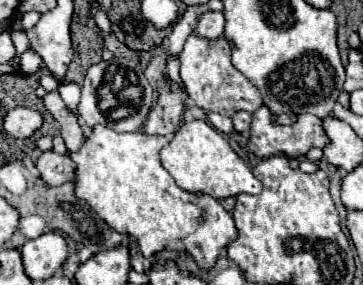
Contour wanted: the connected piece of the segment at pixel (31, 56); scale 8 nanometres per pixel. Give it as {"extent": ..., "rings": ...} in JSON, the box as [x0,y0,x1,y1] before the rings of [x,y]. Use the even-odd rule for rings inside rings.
{"extent":[21,47,41,73],"rings":[[[31,47],[21,55],[21,69],[23,73],[37,73],[41,69],[41,57]]]}

